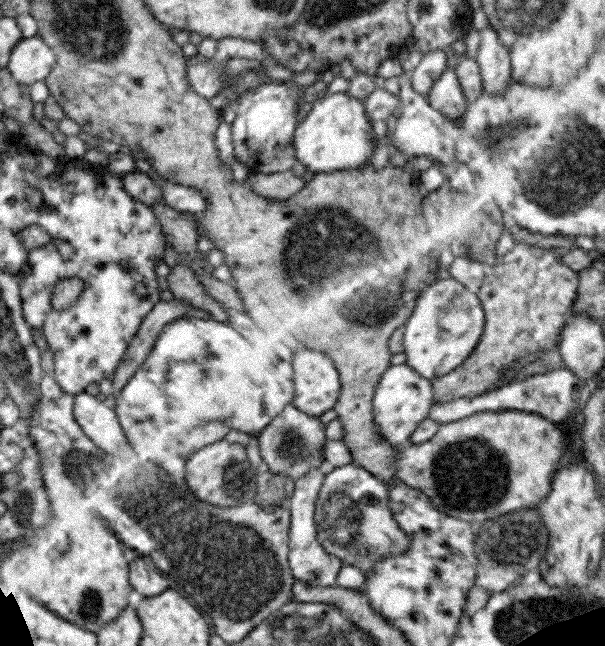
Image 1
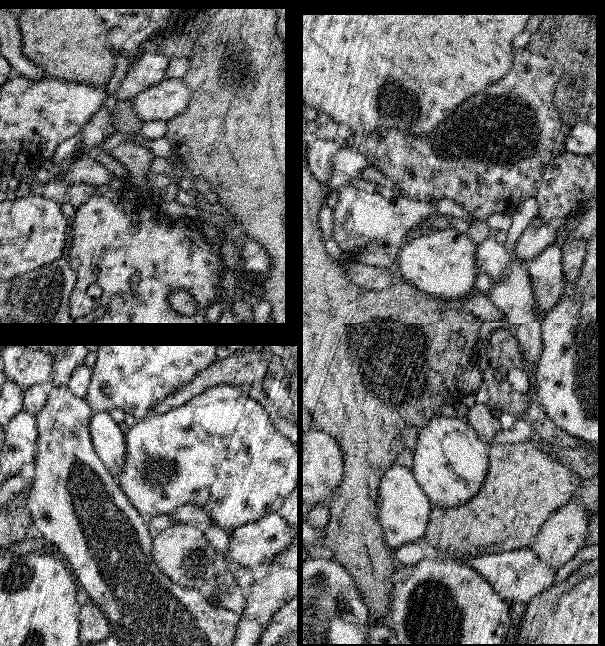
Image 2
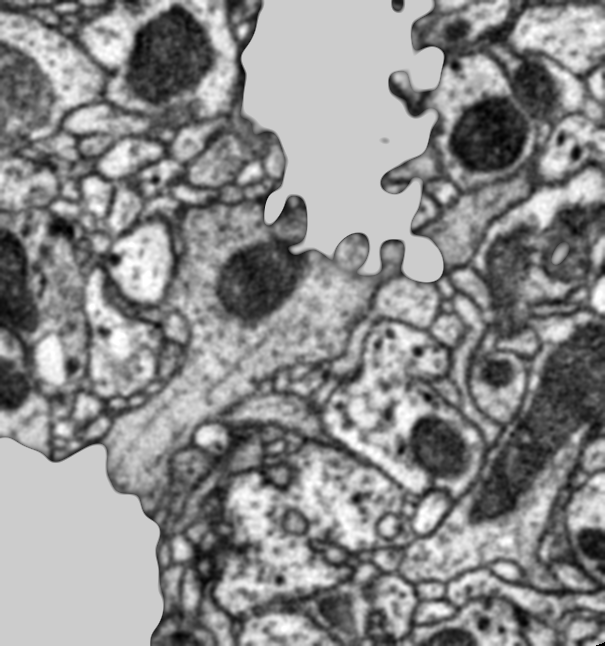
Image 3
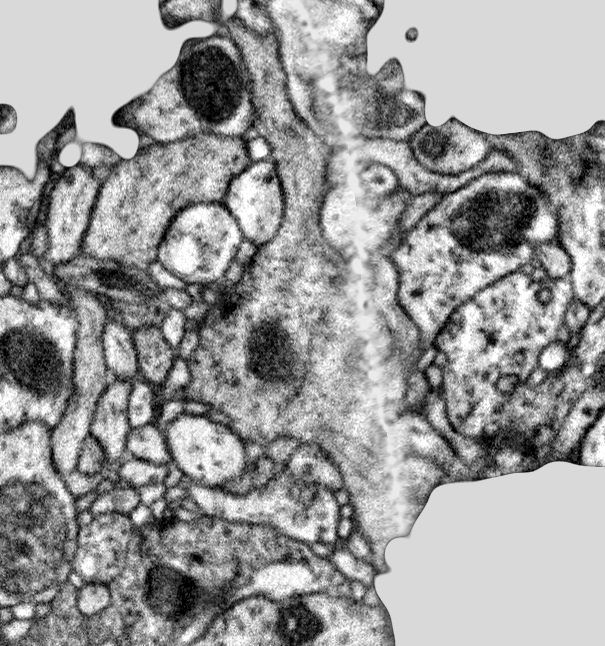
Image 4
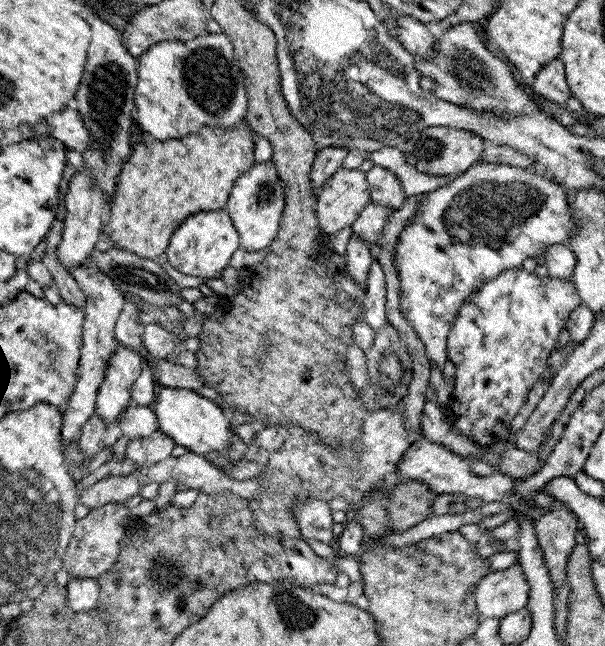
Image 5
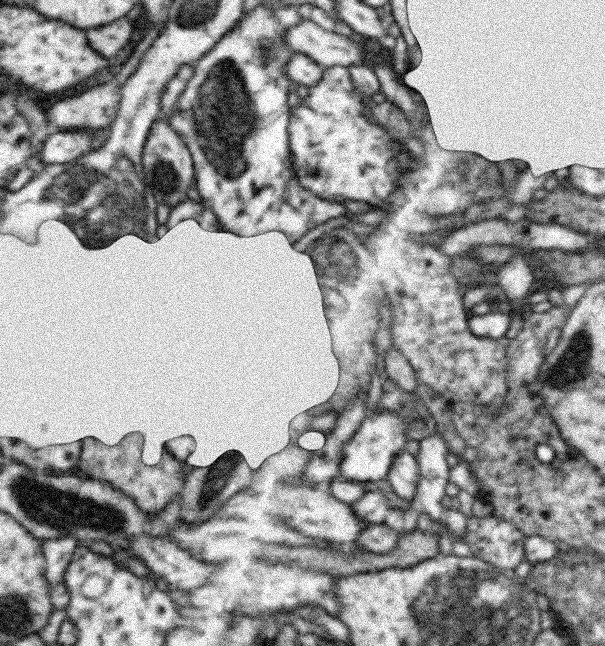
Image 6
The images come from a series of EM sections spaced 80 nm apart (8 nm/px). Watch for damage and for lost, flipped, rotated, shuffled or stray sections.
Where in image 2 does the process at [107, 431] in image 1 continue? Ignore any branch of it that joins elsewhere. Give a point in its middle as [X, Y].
[107, 440]

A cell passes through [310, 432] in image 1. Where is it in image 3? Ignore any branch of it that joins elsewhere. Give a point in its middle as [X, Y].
[448, 330]

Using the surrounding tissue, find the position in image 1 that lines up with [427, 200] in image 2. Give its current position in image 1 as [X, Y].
[313, 74]

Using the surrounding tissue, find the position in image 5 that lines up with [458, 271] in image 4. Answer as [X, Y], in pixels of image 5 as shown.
[457, 271]

